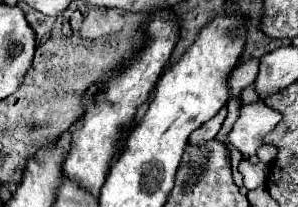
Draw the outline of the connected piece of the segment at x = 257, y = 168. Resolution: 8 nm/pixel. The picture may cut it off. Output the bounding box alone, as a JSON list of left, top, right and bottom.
[239,159,265,189]

